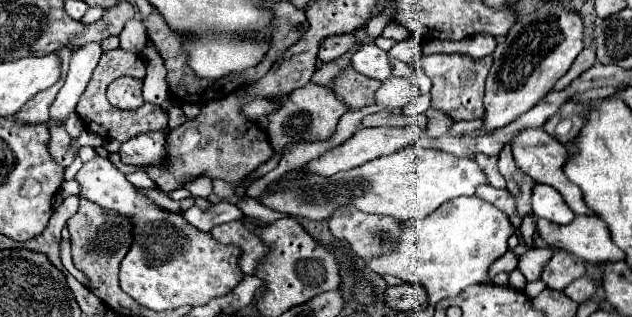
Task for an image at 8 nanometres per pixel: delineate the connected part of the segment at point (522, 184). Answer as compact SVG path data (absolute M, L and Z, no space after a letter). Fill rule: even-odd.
M506 144L500 152L500 174L506 180L506 190L512 194L512 198L516 200L516 216L524 218L528 214L532 214L532 206L530 206L530 190L534 186L534 180L524 176L522 170L516 168L514 160L512 160L512 152L510 152L510 144Z

